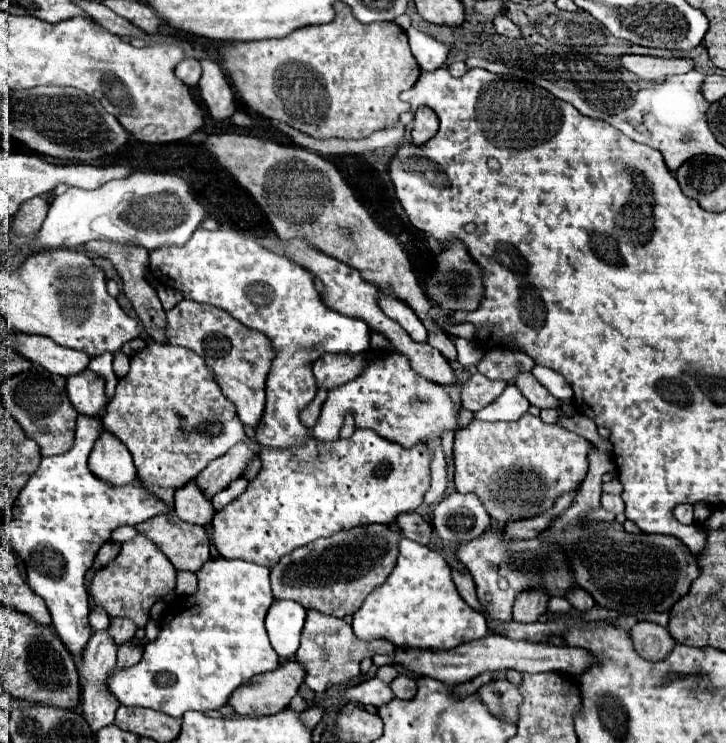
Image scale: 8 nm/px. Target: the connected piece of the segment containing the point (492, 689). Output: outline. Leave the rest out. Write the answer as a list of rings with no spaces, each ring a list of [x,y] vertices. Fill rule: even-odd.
[[[493,680],[485,686],[481,686],[477,696],[487,704],[487,708],[493,716],[509,720],[509,722],[519,720],[519,704],[523,700],[521,700],[521,694],[519,694],[517,686],[513,686],[511,682]]]

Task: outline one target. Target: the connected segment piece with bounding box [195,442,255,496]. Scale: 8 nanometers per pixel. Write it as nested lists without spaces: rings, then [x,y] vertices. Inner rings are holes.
[[[239,442],[235,444],[227,454],[223,454],[221,458],[213,460],[195,480],[201,488],[201,492],[207,492],[209,496],[217,494],[219,490],[227,488],[229,482],[233,482],[235,478],[243,476],[243,470],[247,466],[247,462],[255,456],[255,452],[245,444]]]

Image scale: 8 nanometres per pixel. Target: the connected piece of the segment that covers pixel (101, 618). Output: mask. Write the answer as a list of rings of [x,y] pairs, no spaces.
[[[93,608],[93,612],[89,614],[89,624],[91,624],[91,630],[93,630],[93,632],[105,630],[105,628],[109,626],[109,616],[105,614],[105,610]]]

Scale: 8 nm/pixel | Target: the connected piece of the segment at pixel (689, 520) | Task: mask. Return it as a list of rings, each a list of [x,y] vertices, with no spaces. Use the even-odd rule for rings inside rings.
[[[679,504],[679,506],[675,506],[673,516],[675,516],[681,524],[695,524],[695,520],[693,520],[693,506],[691,506],[691,504]]]

